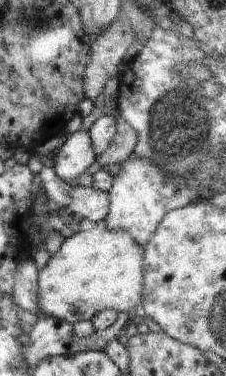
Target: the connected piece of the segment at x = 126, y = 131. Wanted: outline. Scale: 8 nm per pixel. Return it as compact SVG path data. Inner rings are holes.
M116 116L116 136L111 141L109 148L103 154L96 155L96 160L103 166L113 166L113 164L123 164L134 154L137 144L137 132L127 124L121 116Z

